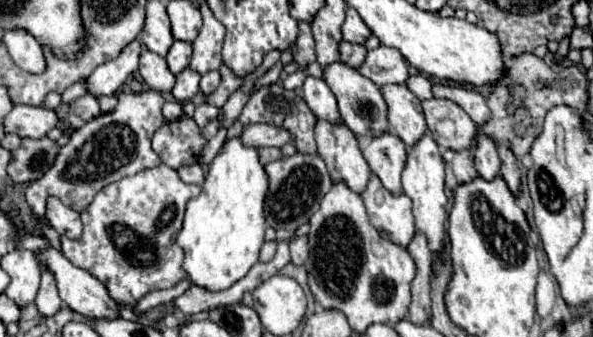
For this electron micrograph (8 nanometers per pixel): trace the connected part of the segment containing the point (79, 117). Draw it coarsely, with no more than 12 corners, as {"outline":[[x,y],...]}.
{"outline":[[93,95],[71,103],[71,127],[97,117],[99,103]]}

